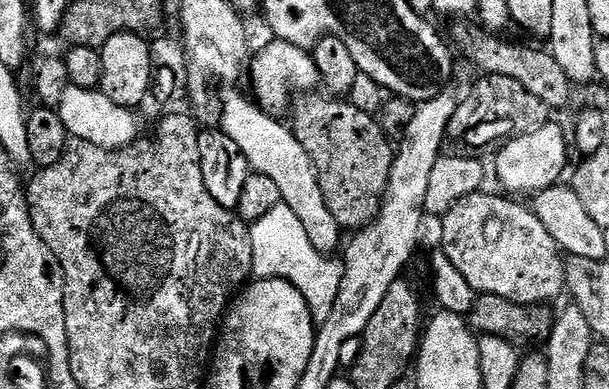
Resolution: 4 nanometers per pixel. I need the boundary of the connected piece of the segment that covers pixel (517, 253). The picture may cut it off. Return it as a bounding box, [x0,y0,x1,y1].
[440,191,565,305]

